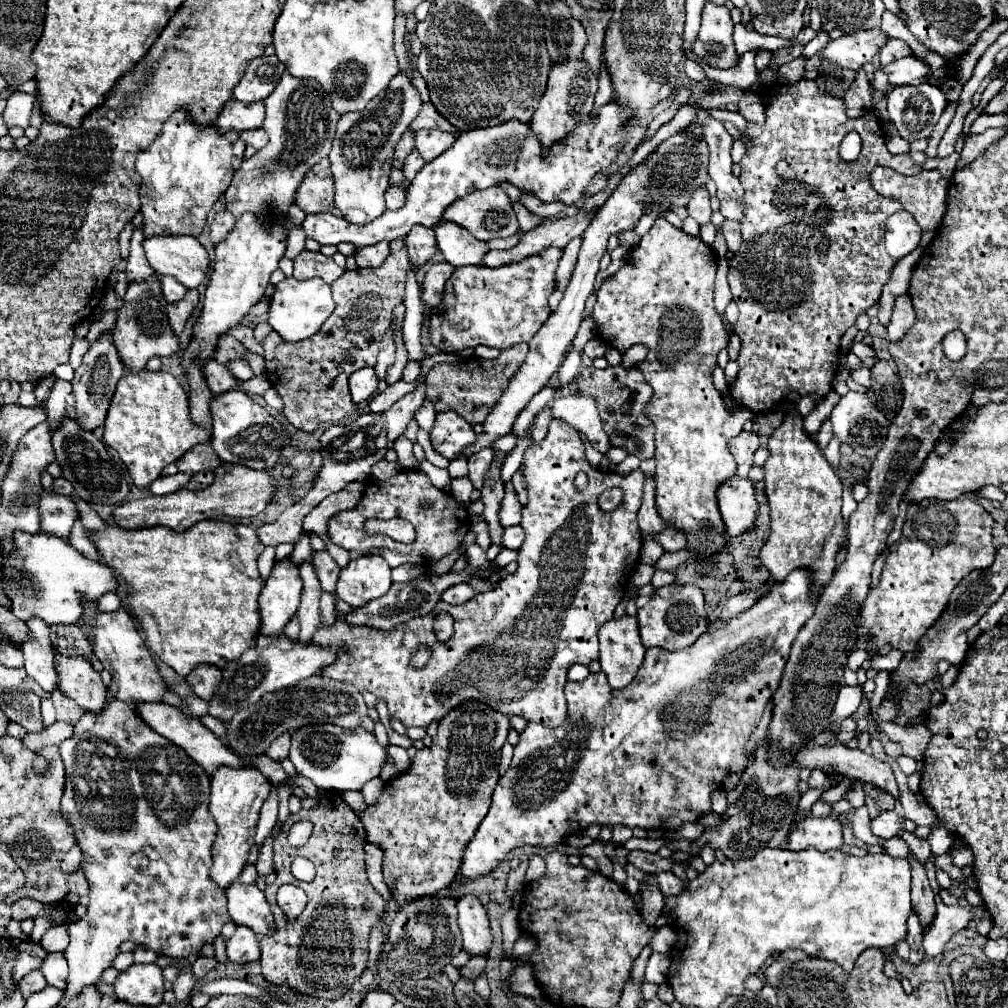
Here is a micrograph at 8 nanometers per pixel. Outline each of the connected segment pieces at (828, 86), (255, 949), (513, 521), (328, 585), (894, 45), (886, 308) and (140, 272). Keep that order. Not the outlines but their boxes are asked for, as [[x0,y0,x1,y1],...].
[[815,60,857,98],[227,926,259,964],[499,482,521,528],[315,550,341,592],[881,40,911,66],[879,248,923,326],[127,228,155,282]]

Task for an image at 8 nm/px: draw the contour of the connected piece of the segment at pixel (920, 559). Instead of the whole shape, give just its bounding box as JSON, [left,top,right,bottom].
[859,498,995,652]

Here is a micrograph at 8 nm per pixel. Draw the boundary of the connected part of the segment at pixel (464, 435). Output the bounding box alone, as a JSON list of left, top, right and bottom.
[429,410,475,460]

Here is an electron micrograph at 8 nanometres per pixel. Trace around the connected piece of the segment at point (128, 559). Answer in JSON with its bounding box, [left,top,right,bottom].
[91,520,265,676]

